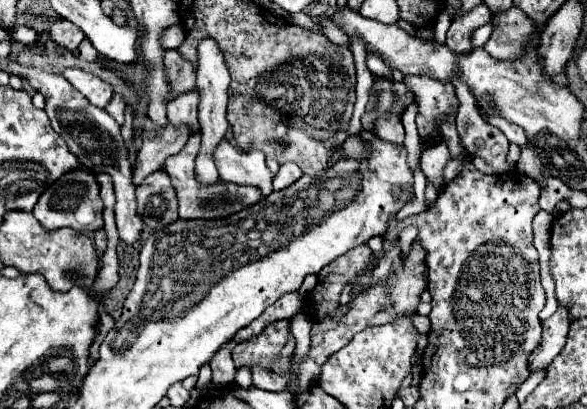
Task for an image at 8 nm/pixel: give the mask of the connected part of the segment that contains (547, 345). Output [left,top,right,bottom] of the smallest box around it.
[528,307,570,373]

